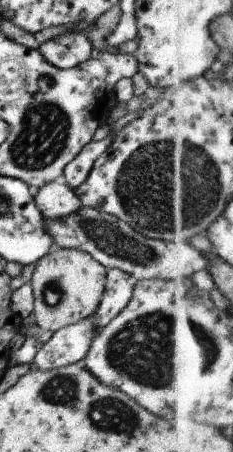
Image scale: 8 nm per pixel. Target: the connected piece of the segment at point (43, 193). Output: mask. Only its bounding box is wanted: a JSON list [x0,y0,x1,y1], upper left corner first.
[34,180,82,220]

